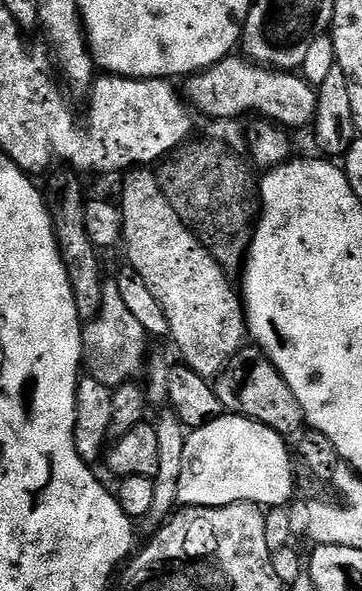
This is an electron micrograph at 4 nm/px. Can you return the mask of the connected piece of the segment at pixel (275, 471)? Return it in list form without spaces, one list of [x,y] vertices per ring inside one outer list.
[[[228,412],[197,430],[189,430],[183,444],[177,506],[230,506],[254,502],[262,508],[288,507],[293,490],[295,494],[295,478],[293,482],[294,459],[285,442],[282,435],[256,418],[244,418],[242,414]]]

